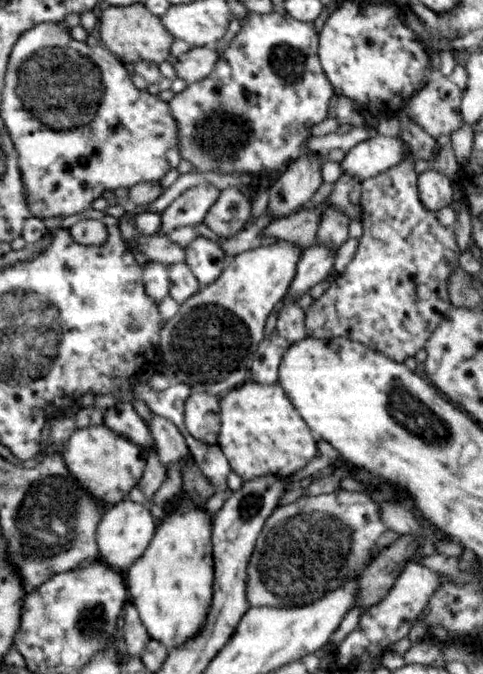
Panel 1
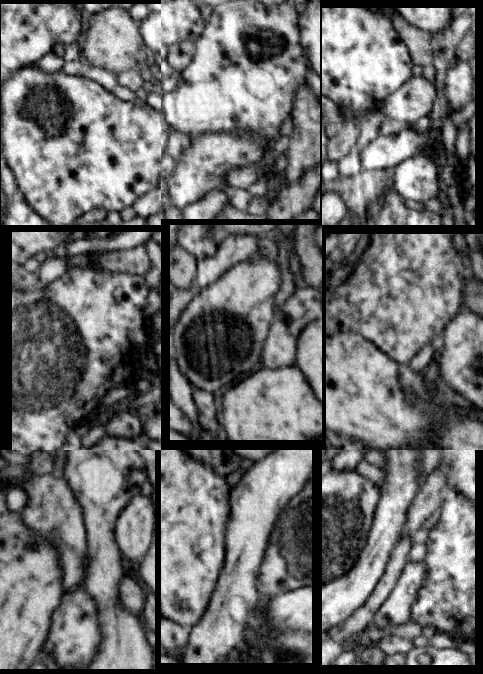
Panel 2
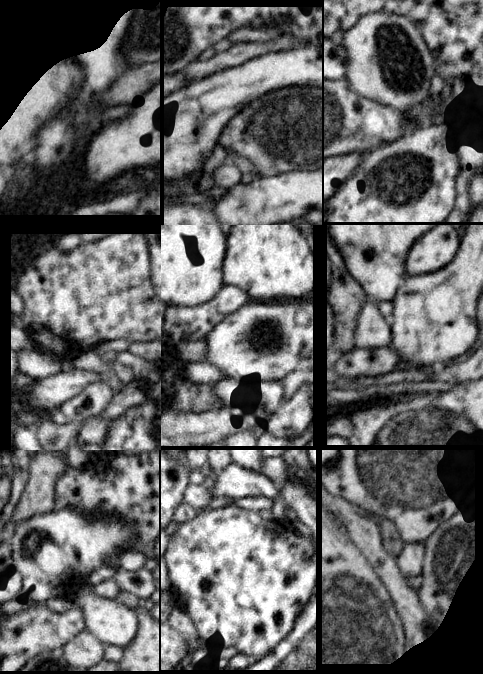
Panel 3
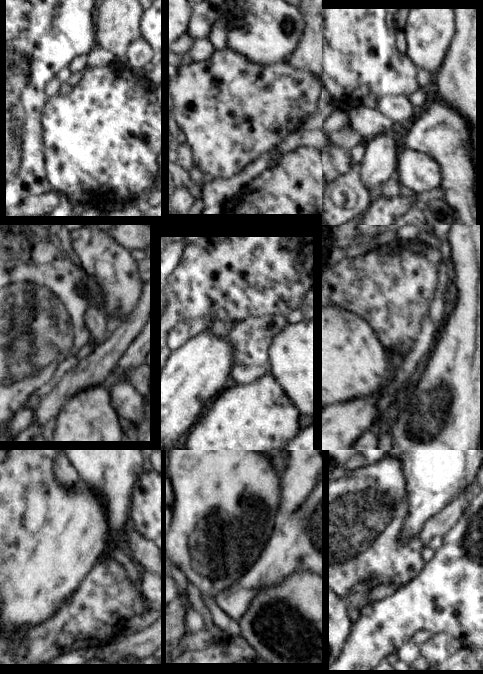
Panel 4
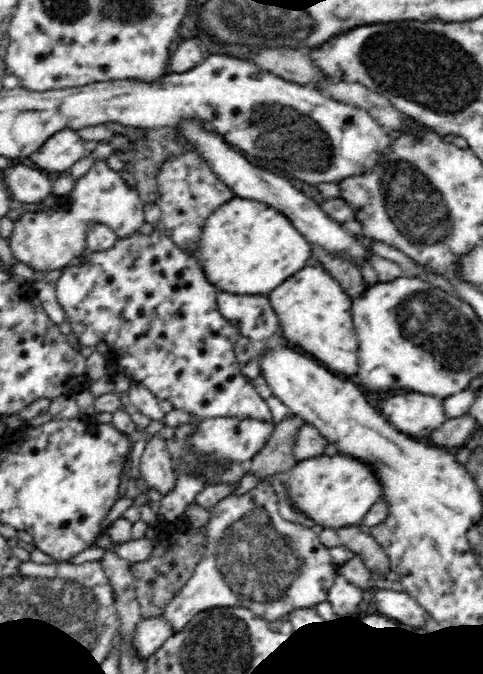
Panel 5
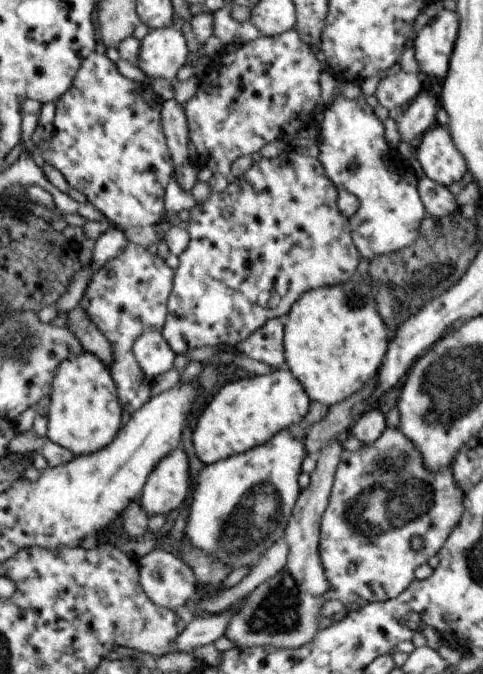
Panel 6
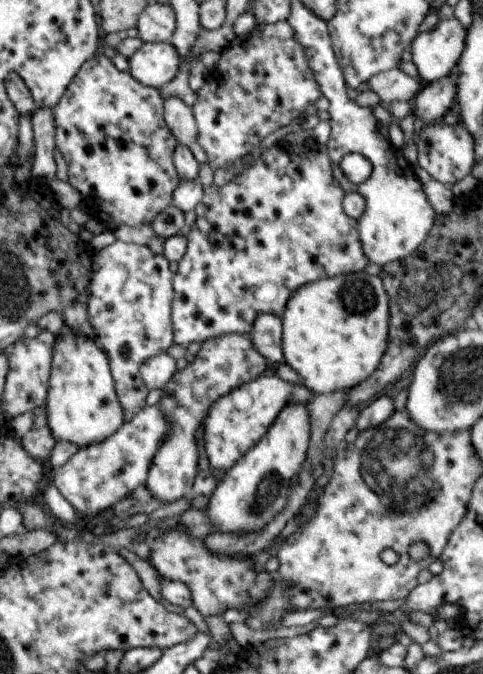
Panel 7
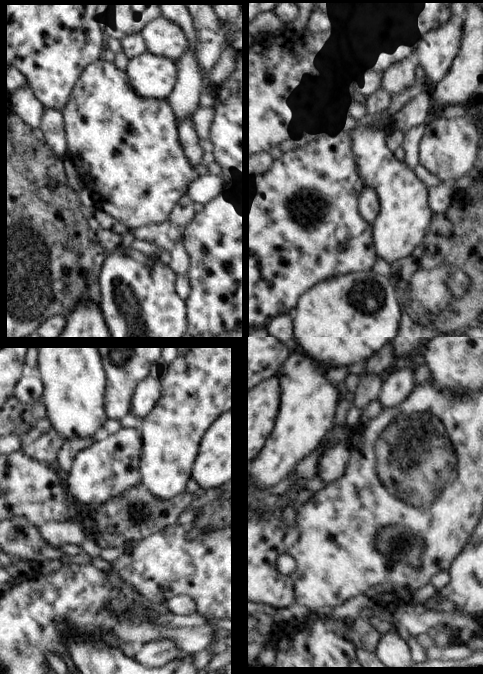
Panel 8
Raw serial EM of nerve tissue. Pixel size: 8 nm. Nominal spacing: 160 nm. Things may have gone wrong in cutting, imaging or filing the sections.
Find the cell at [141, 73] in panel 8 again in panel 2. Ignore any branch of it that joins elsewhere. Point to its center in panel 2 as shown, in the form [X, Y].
[169, 23]

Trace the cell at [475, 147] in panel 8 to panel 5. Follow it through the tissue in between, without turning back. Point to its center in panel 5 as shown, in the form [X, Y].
[64, 148]

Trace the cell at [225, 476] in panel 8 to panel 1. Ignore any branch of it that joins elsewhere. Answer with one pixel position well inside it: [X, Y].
[260, 432]

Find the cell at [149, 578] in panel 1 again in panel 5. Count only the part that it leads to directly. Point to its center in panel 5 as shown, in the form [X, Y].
[414, 336]

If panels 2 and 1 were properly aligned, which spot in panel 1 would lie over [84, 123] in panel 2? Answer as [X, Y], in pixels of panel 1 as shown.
[101, 108]

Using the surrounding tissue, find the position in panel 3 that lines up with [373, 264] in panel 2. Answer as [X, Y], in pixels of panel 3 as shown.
[96, 333]

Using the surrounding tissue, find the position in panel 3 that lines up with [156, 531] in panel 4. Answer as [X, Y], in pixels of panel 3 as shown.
[437, 231]

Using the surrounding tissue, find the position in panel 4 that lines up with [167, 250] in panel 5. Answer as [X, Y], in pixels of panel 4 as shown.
[327, 266]

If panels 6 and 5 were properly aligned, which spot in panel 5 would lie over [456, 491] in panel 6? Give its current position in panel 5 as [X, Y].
[385, 115]

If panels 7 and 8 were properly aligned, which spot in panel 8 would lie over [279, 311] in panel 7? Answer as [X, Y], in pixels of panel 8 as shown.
[289, 314]

